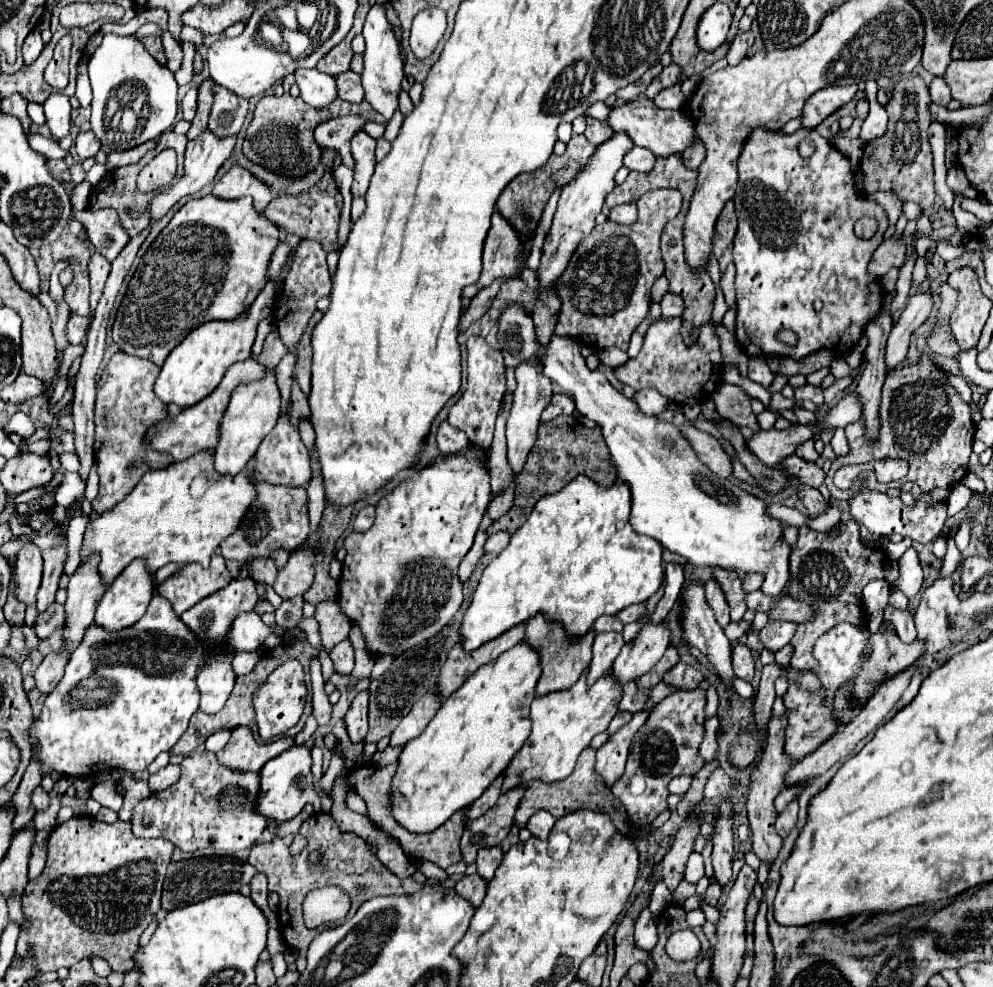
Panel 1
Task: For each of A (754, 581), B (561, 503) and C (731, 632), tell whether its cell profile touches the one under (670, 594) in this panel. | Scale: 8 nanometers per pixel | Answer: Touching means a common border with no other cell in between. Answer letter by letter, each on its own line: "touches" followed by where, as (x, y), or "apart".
A: apart
B: touches (663, 572)
C: apart

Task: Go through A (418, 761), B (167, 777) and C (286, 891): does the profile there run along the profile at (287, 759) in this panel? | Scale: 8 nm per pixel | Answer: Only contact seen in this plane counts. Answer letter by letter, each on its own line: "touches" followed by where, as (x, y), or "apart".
A: apart
B: apart
C: touches (323, 812)

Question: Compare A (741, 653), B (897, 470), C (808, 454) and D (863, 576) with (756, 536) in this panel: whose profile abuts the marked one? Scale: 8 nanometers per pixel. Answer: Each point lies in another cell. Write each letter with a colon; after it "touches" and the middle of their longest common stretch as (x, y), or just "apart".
A: apart
B: apart
C: apart
D: touches (789, 562)

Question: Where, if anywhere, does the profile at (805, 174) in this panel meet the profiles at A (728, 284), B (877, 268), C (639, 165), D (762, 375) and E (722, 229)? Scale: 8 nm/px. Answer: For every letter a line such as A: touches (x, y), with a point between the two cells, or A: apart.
A: touches (734, 284)
B: touches (869, 261)
C: apart
D: touches (755, 356)
E: touches (737, 222)

